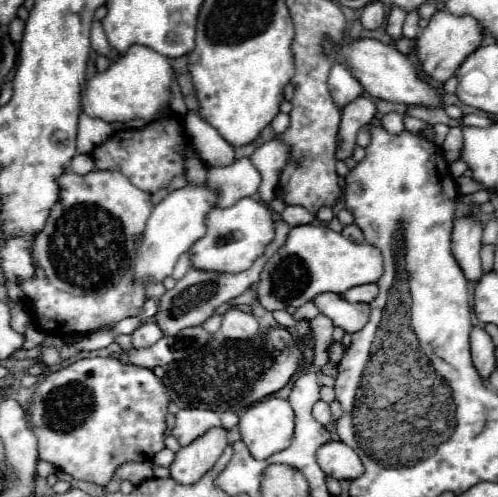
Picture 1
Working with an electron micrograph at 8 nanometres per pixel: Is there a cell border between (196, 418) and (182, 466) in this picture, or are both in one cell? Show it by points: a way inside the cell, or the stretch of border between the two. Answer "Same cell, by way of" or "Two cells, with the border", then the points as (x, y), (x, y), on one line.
Two cells, with the border (182, 446), (190, 445), (197, 437), (202, 437), (211, 429), (221, 428)

